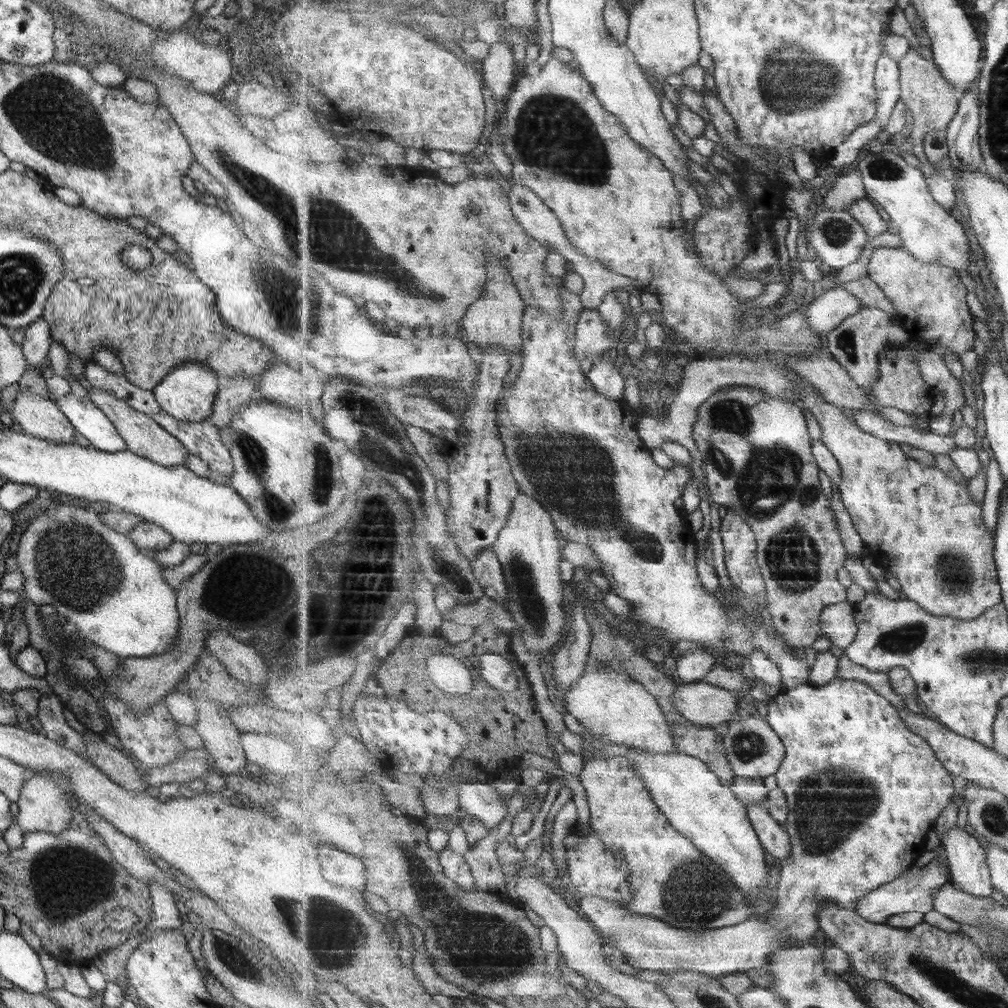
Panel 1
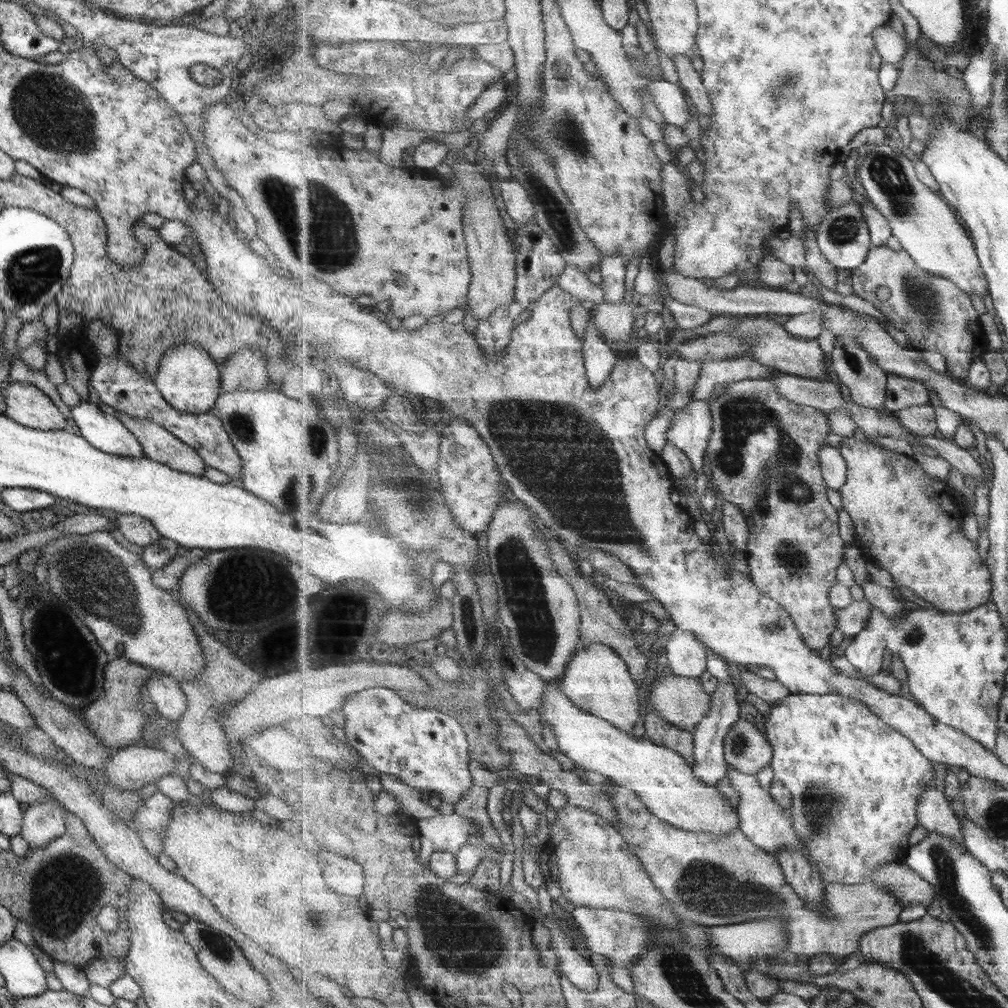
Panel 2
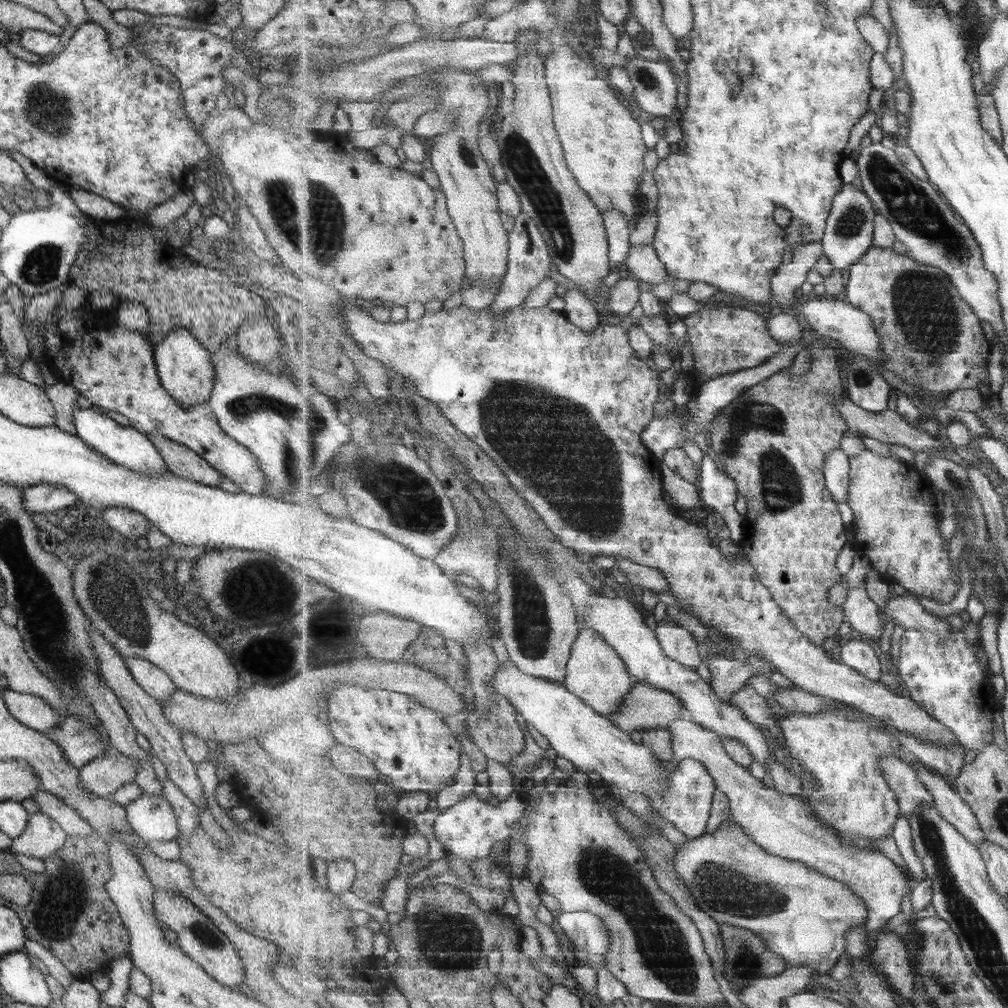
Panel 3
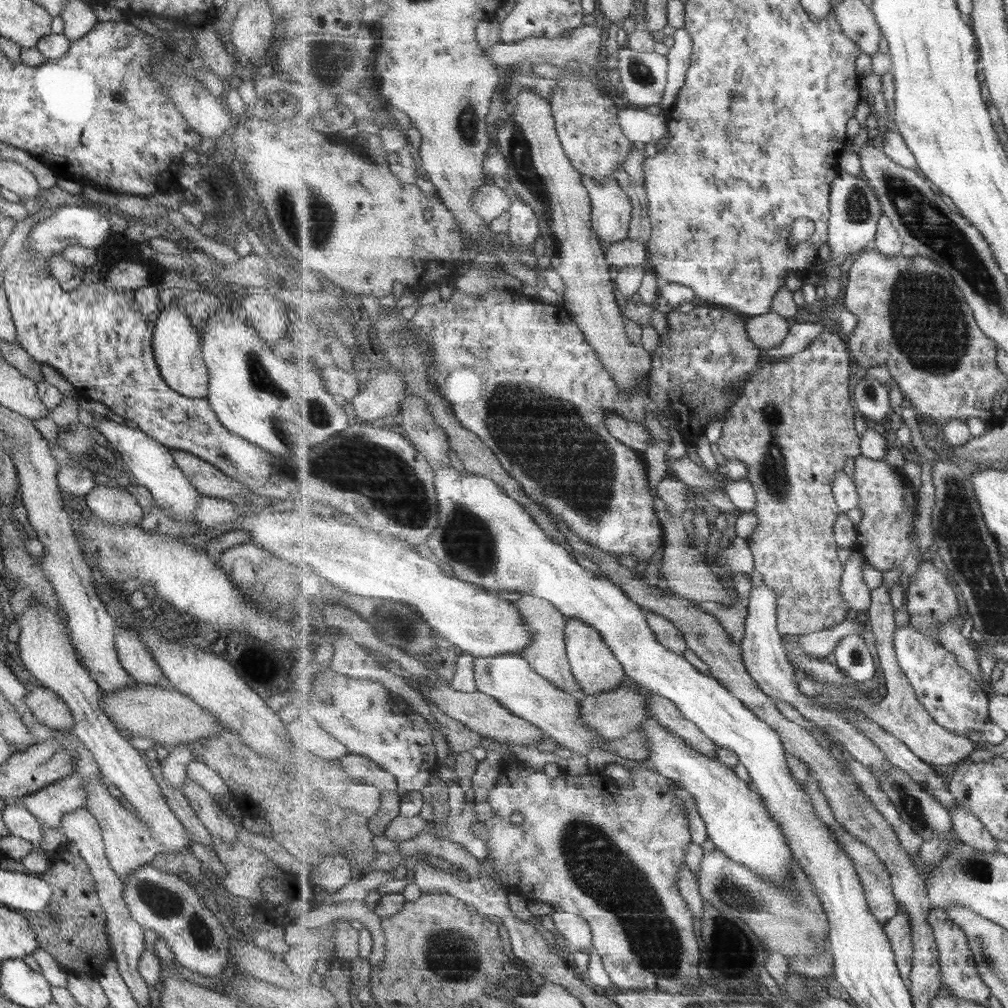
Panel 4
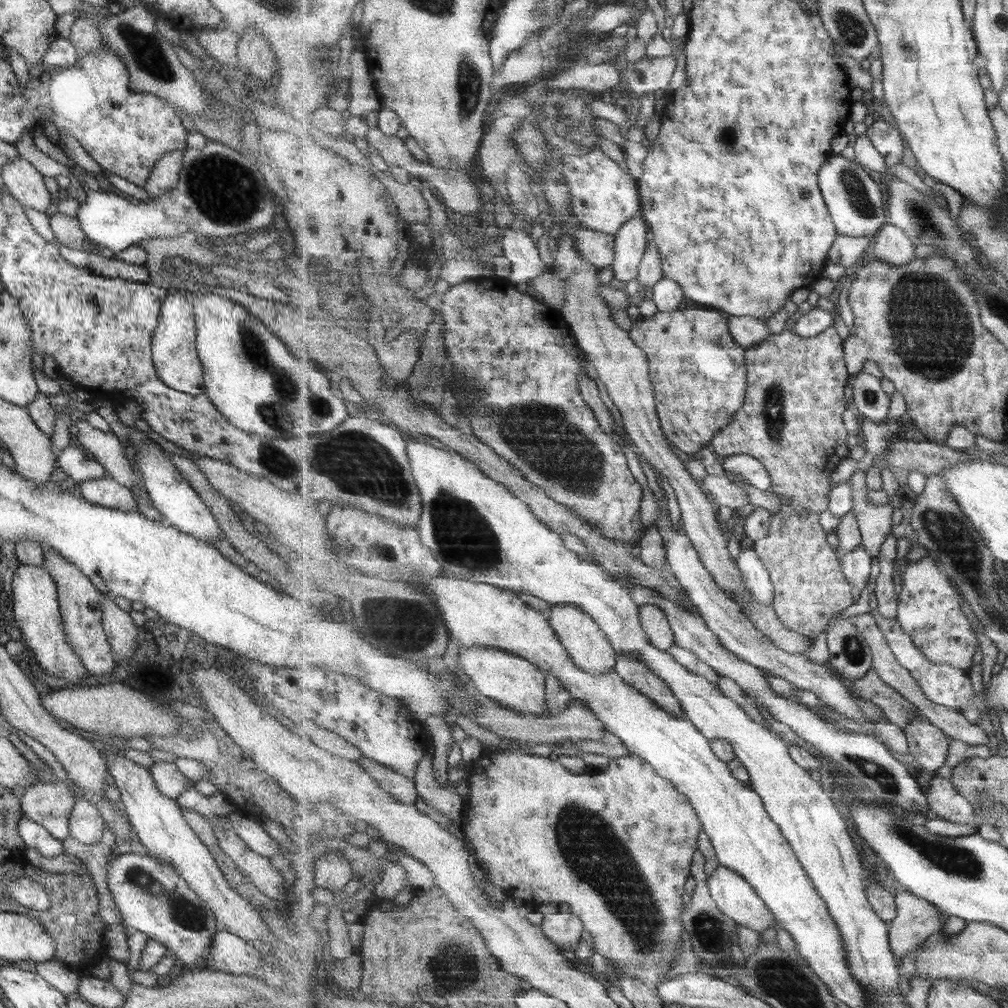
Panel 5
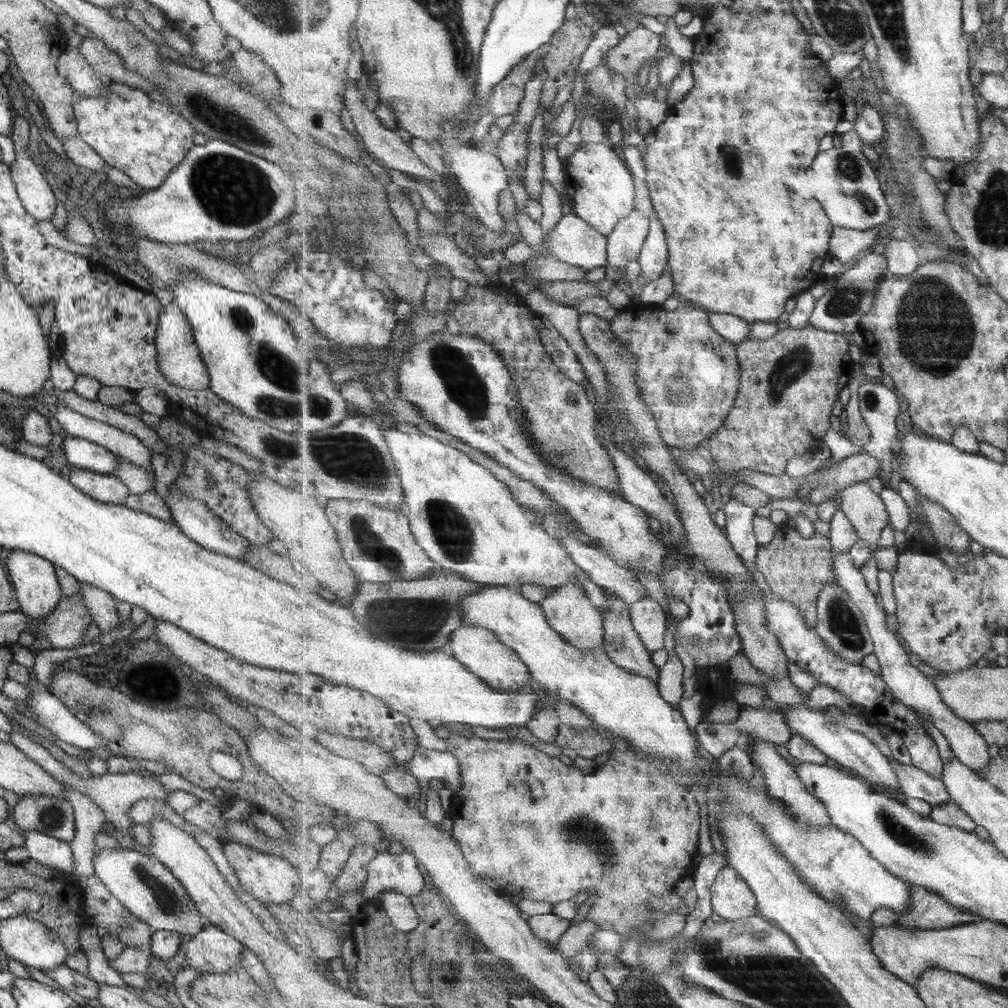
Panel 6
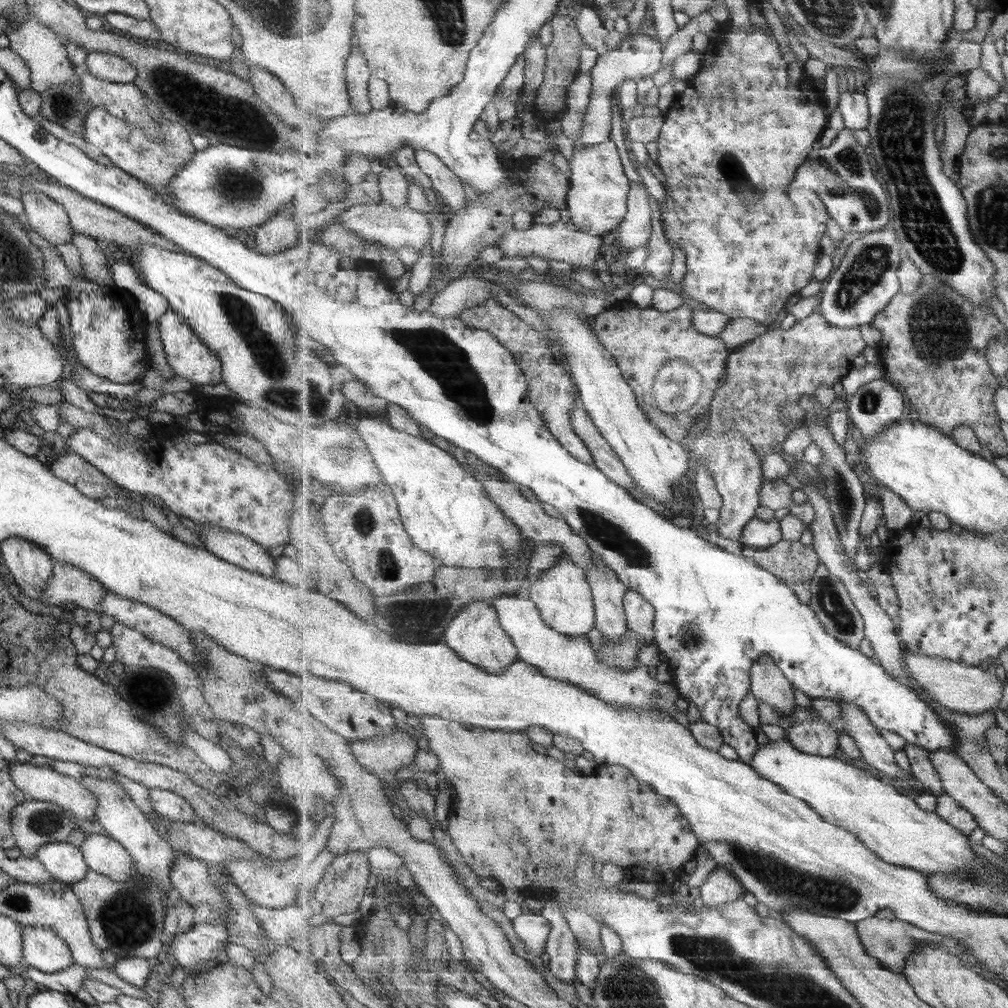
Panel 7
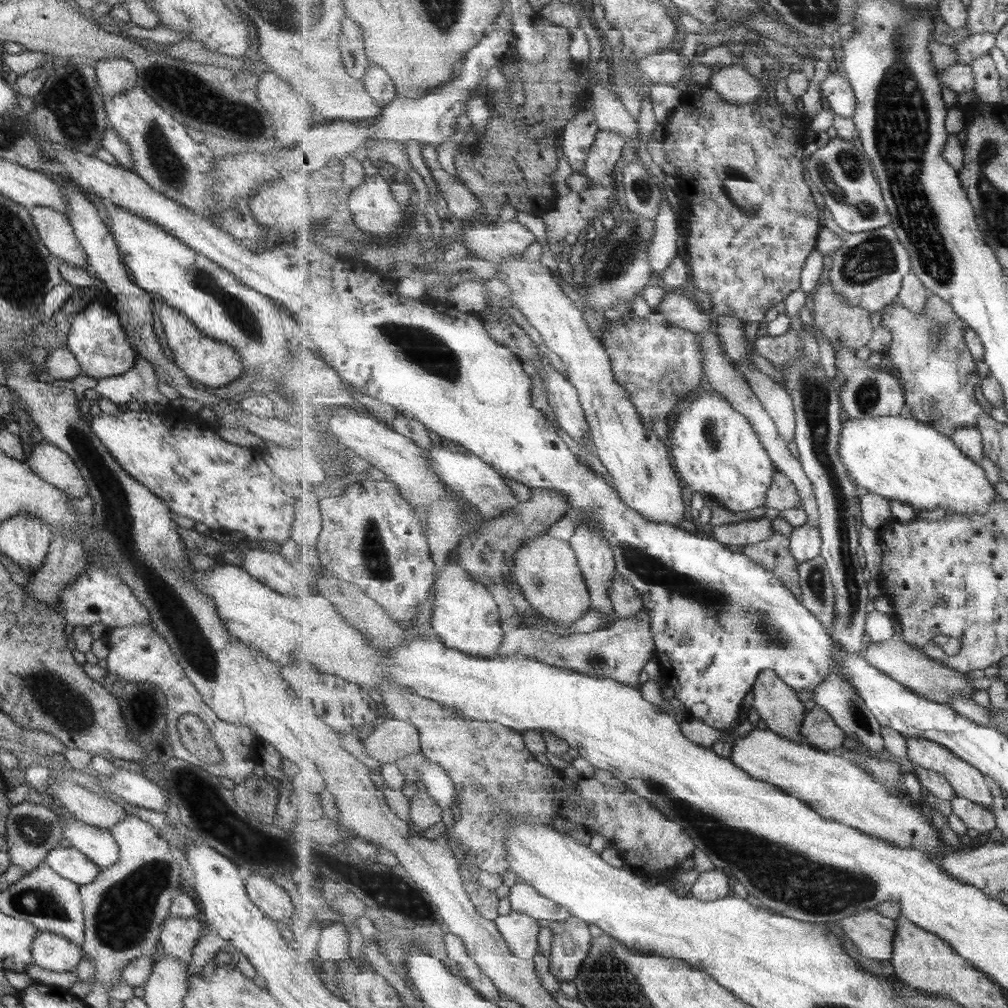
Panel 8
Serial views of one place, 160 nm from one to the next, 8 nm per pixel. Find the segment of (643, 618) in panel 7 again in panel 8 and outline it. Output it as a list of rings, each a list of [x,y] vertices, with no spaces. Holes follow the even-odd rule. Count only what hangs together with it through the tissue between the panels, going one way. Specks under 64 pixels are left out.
[[[618,572],[610,588],[610,597],[617,618],[631,618],[644,609],[644,599],[641,598],[640,591],[628,581],[628,578]]]

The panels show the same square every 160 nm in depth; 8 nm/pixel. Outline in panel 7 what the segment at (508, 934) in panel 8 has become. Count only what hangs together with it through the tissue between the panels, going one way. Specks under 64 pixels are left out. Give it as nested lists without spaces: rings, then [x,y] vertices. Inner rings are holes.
[[[521,913],[512,921],[513,929],[533,956],[546,953],[547,941],[552,929],[548,918],[534,913]]]

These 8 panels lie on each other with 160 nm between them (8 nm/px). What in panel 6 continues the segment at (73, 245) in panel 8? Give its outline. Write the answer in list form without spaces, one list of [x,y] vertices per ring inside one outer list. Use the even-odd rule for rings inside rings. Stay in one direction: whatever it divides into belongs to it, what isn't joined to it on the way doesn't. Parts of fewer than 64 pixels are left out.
[[[15,113],[10,130],[13,159],[8,169],[25,212],[36,222],[51,222],[57,200],[39,168],[27,155],[28,130],[27,119]]]

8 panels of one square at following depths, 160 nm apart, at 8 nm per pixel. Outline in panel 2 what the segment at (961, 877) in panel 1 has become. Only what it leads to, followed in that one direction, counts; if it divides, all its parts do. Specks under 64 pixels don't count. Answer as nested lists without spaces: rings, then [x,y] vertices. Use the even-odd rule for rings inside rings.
[[[930,786],[922,792],[917,809],[917,825],[939,833],[966,847],[964,831],[961,830],[961,821],[958,810],[950,805],[945,792]]]

